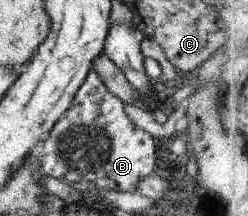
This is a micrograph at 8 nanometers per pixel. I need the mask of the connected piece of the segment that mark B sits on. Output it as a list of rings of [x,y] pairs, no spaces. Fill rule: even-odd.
[[[90,69],[75,92],[71,105],[64,114],[60,115],[36,147],[29,152],[29,156],[33,156],[36,160],[42,174],[52,176],[64,183],[76,184],[84,180],[94,182],[97,188],[104,191],[134,191],[138,181],[151,175],[155,163],[159,163],[156,155],[158,150],[152,137],[130,123],[122,106],[123,102],[113,95],[103,85],[99,75]]]

